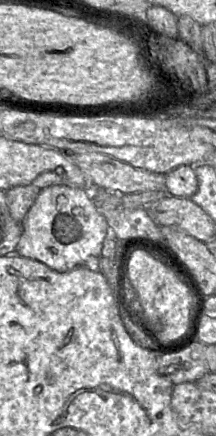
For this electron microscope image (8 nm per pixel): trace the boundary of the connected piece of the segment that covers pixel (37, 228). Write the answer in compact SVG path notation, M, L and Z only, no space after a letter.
M52 185L41 189L27 212L16 253L40 261L57 272L68 272L97 260L107 229L105 217L97 211L84 189Z

